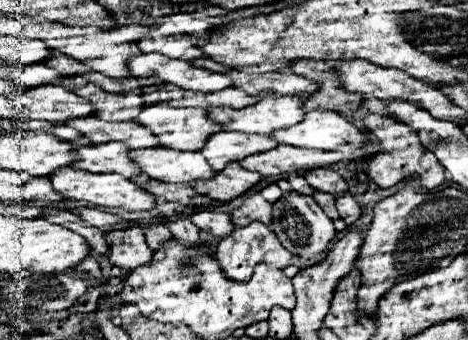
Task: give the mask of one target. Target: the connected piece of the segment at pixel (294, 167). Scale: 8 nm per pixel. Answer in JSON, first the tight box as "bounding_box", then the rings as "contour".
{"bounding_box":[238,145,340,177],"contour":[[[278,145],[270,151],[248,155],[246,159],[240,159],[238,163],[246,167],[248,171],[256,171],[264,177],[278,177],[288,173],[304,173],[314,167],[324,167],[330,163],[340,161],[340,153],[332,151],[316,151],[316,149],[300,149],[290,145]]]}

